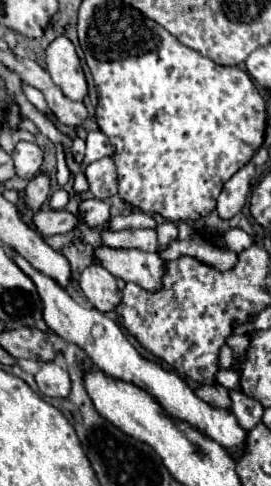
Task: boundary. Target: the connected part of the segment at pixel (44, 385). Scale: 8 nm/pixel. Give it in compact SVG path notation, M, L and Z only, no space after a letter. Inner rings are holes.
M55 362L41 364L39 372L35 374L35 382L39 392L51 398L67 398L71 392L71 380L67 370Z

